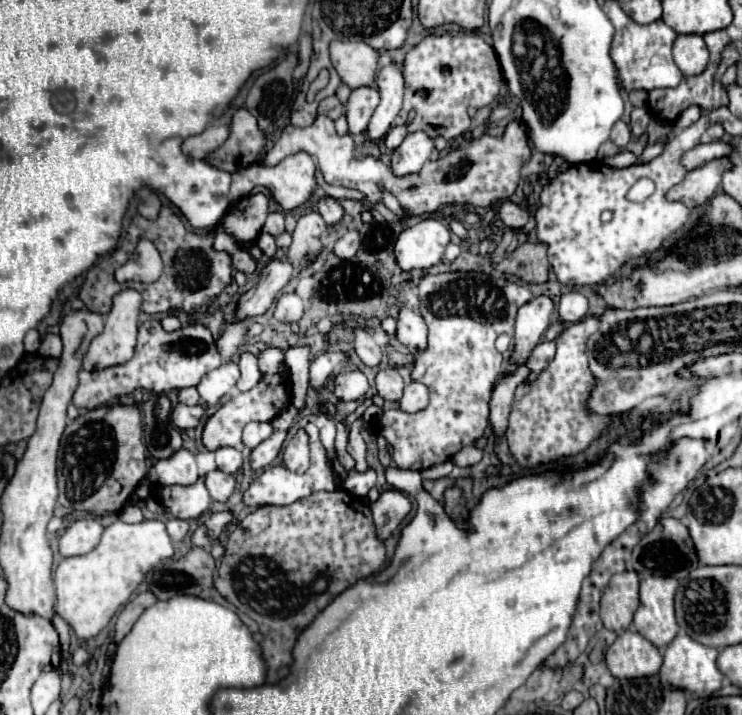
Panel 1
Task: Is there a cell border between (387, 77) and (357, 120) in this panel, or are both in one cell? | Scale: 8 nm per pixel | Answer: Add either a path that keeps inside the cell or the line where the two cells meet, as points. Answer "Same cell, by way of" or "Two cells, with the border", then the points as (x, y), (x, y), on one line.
Two cells, with the border (365, 132), (368, 129), (368, 124), (370, 123), (372, 114), (374, 114), (376, 108), (378, 107), (378, 104), (380, 103), (380, 93), (375, 85)

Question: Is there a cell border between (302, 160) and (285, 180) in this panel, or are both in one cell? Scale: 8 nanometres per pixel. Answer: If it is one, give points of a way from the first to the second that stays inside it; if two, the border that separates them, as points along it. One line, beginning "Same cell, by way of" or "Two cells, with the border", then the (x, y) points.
Same cell, by way of (297, 170)

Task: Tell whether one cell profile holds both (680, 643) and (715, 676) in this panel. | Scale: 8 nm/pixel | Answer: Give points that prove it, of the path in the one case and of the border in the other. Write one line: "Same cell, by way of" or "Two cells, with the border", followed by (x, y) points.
Same cell, by way of (698, 653)

